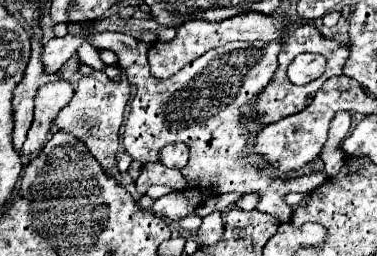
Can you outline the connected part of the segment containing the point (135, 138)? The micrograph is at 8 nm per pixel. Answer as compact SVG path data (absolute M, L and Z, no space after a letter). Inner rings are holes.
M90 21L84 22L83 25L90 28L92 46L96 46L98 50L112 50L118 56L118 66L124 68L128 82L136 84L136 96L130 104L130 116L128 116L126 130L124 130L124 148L134 160L140 160L142 164L158 162L160 160L158 152L164 144L186 142L190 146L190 162L188 162L188 166L182 168L182 174L184 174L184 178L188 180L190 186L198 186L202 192L214 192L214 194L258 192L260 202L258 202L256 210L272 214L280 222L290 222L290 216L292 216L292 208L284 202L286 194L290 194L290 192L308 194L314 188L318 188L320 184L324 184L326 174L322 174L322 172L314 172L314 174L292 178L292 180L270 178L262 170L258 170L250 164L250 154L246 152L246 148L252 146L252 140L244 130L244 114L242 112L244 112L244 106L250 104L262 92L262 88L272 80L272 74L278 68L276 58L280 54L280 44L276 44L276 42L270 42L270 44L266 44L266 42L230 42L230 44L224 44L220 48L208 50L198 60L186 64L172 78L160 80L160 78L154 78L150 74L148 44L144 40L134 38L130 34L120 34L120 32L94 32L94 27L92 27Z

